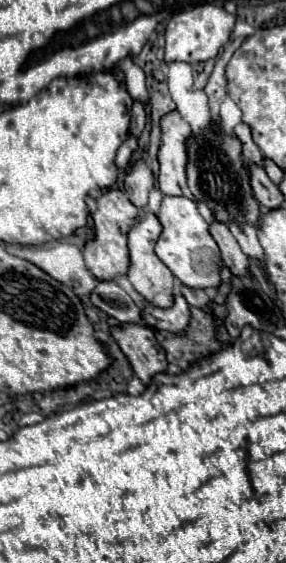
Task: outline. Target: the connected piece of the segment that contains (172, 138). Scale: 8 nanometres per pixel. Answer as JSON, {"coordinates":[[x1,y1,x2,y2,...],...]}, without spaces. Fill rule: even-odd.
{"coordinates":[[175,109,167,115,163,115,161,119,161,147,159,147,159,189,163,195,183,195,183,185,187,181,187,173,185,173,185,167,187,167,187,145,185,141,191,137,191,127,189,123,181,117,181,113]]}

